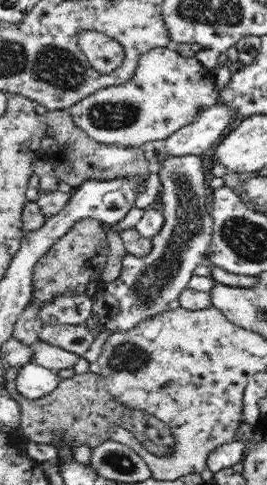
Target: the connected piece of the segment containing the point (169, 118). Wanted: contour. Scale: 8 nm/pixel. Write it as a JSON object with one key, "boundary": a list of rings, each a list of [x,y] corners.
{"boundary":[[[157,46],[139,57],[135,74],[128,83],[94,92],[67,111],[71,114],[73,124],[82,129],[91,140],[121,148],[140,148],[147,142],[167,140],[169,135],[190,125],[204,110],[217,103],[219,89],[216,77],[210,69],[207,69],[195,55],[185,57],[175,48]]]}

